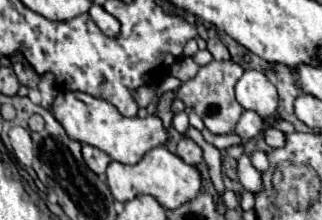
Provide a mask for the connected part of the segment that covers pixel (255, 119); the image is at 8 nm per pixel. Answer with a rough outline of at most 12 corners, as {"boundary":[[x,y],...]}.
{"boundary":[[250,110],[234,128],[242,142],[250,142],[264,128],[264,120]]}

